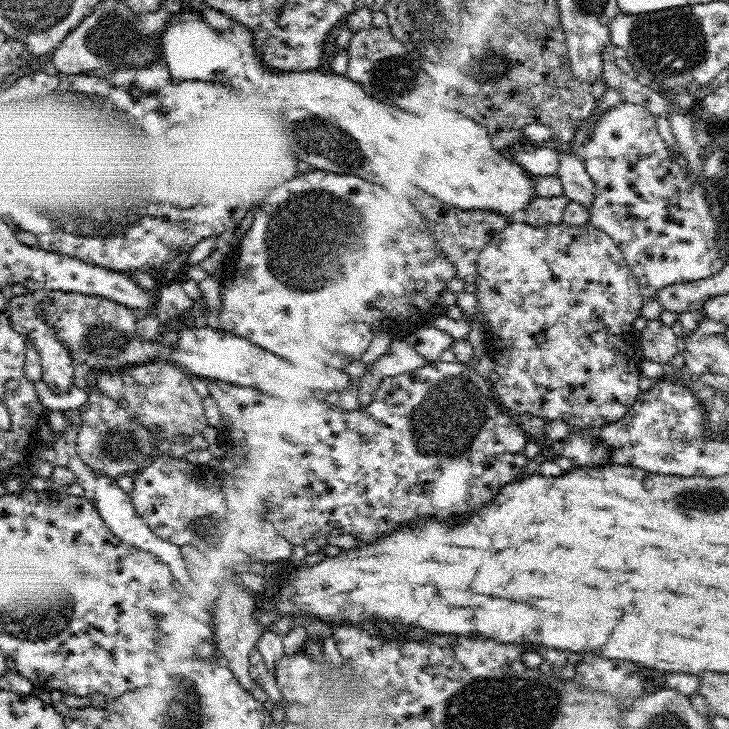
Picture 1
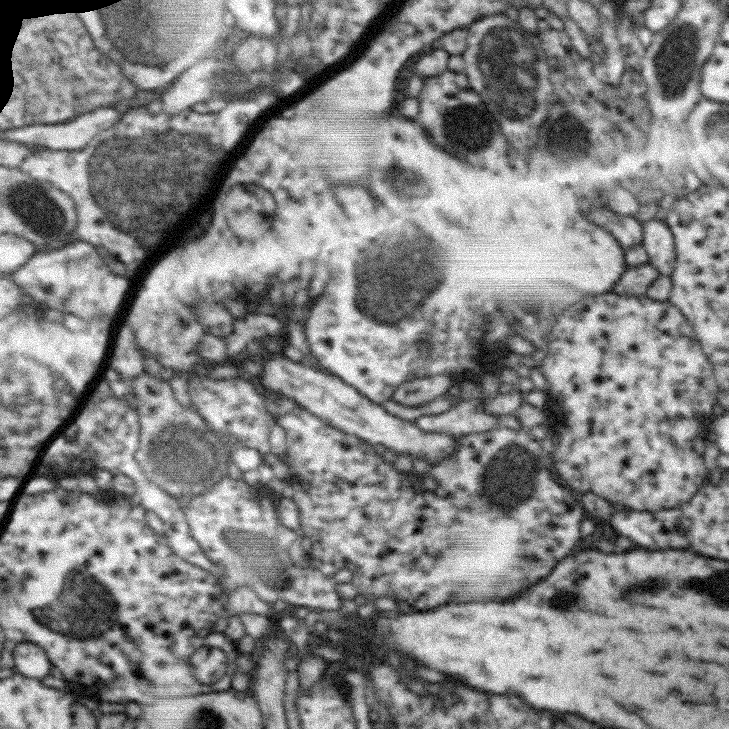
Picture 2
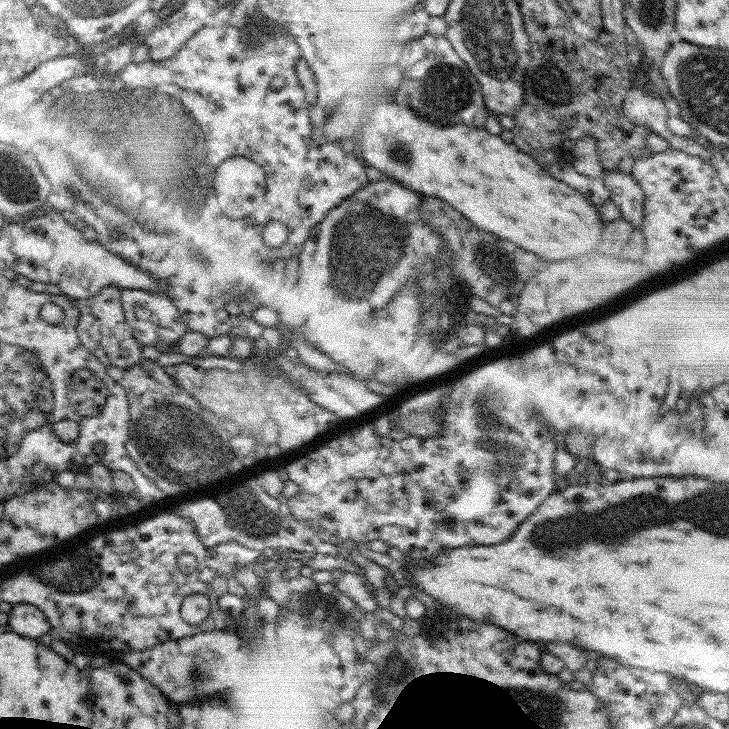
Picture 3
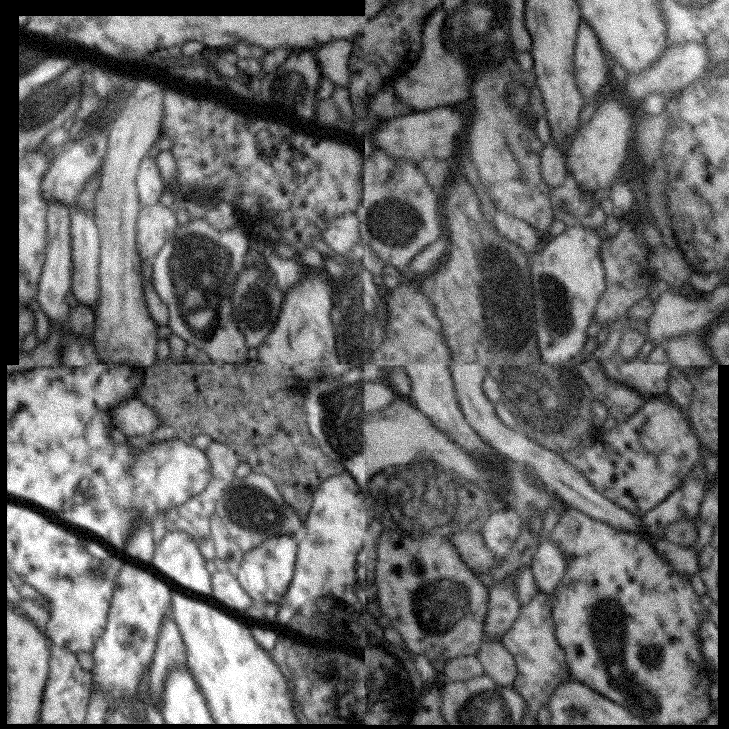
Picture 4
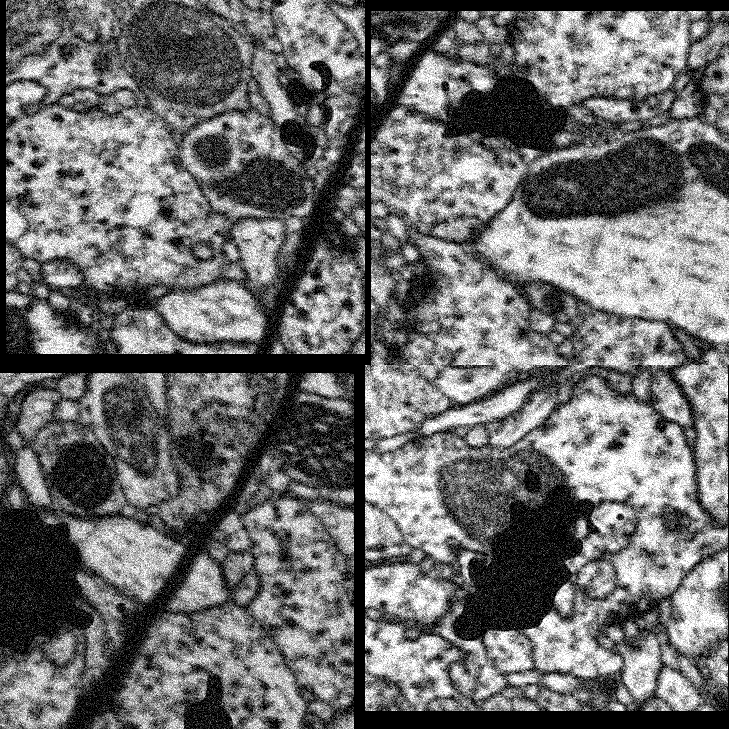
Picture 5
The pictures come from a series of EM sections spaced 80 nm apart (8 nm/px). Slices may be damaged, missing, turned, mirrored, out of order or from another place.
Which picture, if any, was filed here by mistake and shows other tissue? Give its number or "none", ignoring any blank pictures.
4

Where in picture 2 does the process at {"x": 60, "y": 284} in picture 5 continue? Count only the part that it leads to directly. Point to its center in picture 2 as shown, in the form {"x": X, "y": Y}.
{"x": 31, "y": 660}

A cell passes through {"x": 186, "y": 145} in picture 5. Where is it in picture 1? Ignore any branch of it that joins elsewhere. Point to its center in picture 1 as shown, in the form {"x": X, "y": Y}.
{"x": 182, "y": 502}

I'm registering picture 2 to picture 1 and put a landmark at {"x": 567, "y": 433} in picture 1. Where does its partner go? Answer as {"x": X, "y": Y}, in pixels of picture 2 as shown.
{"x": 625, "y": 509}

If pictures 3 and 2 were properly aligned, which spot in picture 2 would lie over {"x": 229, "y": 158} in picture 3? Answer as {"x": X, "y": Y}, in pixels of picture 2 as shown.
{"x": 238, "y": 182}

